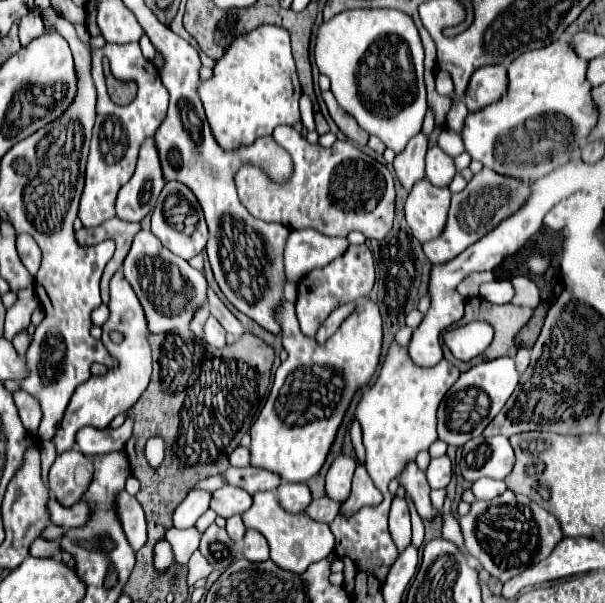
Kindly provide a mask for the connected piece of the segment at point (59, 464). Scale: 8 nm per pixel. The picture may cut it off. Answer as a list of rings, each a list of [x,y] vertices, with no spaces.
[[[78,449],[64,451],[56,457],[54,465],[50,467],[48,485],[50,493],[64,505],[70,507],[72,503],[80,501],[82,493],[88,489],[92,481],[94,465],[92,459]]]

